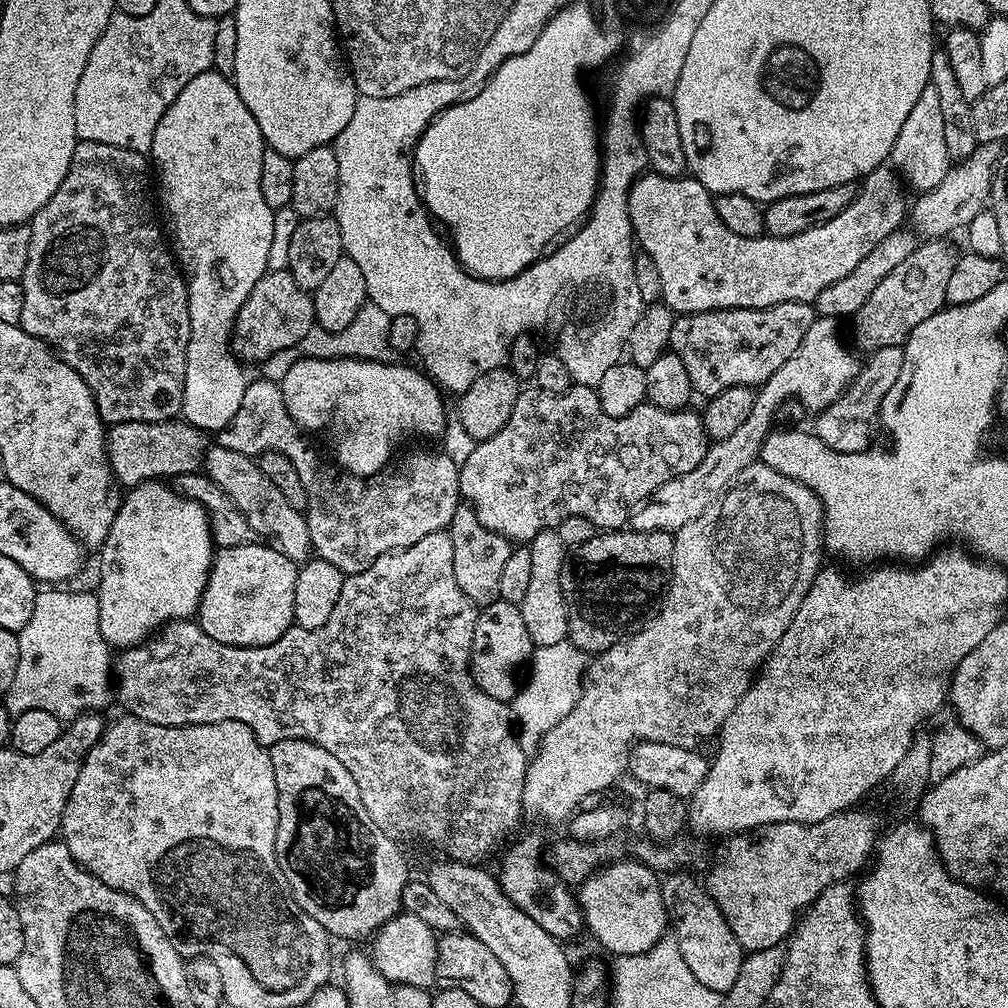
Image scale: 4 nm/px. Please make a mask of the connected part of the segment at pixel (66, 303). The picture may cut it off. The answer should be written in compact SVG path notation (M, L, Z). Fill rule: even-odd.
M81 140L74 150L74 158L70 158L70 170L66 170L66 178L62 178L62 186L54 190L54 198L50 198L50 202L46 202L46 206L42 206L42 210L38 210L38 214L34 214L28 224L30 258L26 258L26 270L22 281L24 297L19 325L26 334L38 338L53 349L61 360L66 361L81 376L92 392L94 402L98 406L98 414L108 426L122 422L153 424L181 415L180 407L186 382L186 350L190 342L188 286L170 251L170 244L162 231L161 221L160 224L156 221L156 212L158 216L158 208L154 203L154 184L150 179L150 164L145 153L122 150L118 146L106 146L102 142Z

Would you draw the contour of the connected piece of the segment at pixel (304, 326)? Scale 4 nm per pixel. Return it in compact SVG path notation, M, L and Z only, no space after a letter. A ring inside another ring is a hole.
M287 270L267 271L238 310L230 333L232 355L241 362L262 362L287 348L295 349L313 327L312 296L301 290Z

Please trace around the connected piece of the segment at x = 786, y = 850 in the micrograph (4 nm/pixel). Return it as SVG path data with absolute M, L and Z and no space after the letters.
M853 806L846 812L839 812L830 818L822 818L822 822L814 822L813 824L774 822L761 828L752 828L748 832L737 832L725 843L729 844L724 848L724 857L709 870L708 880L706 879L706 891L709 898L718 906L718 910L722 910L722 918L726 918L726 926L730 926L730 930L734 930L734 938L738 938L738 942L744 947L745 953L783 945L791 937L802 913L818 899L822 894L822 890L826 890L831 884L847 881L849 878L852 878L848 876L854 875L864 863L866 863L865 865L869 863L870 857L877 847L878 837L881 835L881 832L882 827L880 828L879 818L874 813L867 812L864 806Z

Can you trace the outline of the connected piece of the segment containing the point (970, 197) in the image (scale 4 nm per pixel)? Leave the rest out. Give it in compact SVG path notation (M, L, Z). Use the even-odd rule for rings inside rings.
M980 144L963 162L949 167L946 178L934 186L934 190L919 193L910 204L910 224L921 237L944 238L947 232L959 233L968 227L974 214L985 211L992 195L992 173L1000 159L1001 149L996 144Z

